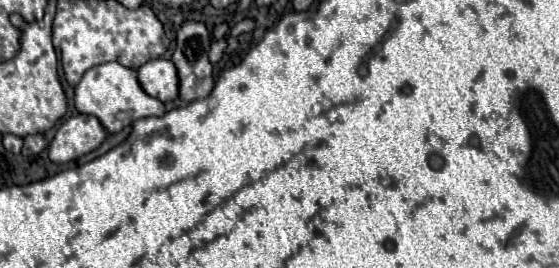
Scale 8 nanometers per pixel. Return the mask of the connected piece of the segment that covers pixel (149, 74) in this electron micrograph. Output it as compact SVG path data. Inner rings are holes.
M157 58L157 60L145 62L137 70L137 80L149 96L153 96L161 102L177 98L179 76L177 76L177 68L171 60Z

